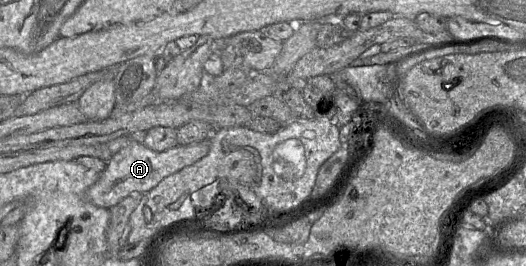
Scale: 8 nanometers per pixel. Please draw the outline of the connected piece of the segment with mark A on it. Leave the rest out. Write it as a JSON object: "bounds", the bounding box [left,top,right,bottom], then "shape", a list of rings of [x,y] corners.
{"bounds":[87,138,210,209],"shape":[[[133,138],[110,158],[99,179],[87,190],[87,199],[96,206],[110,209],[132,193],[148,193],[165,177],[205,157],[209,150],[210,139],[157,152]]]}

